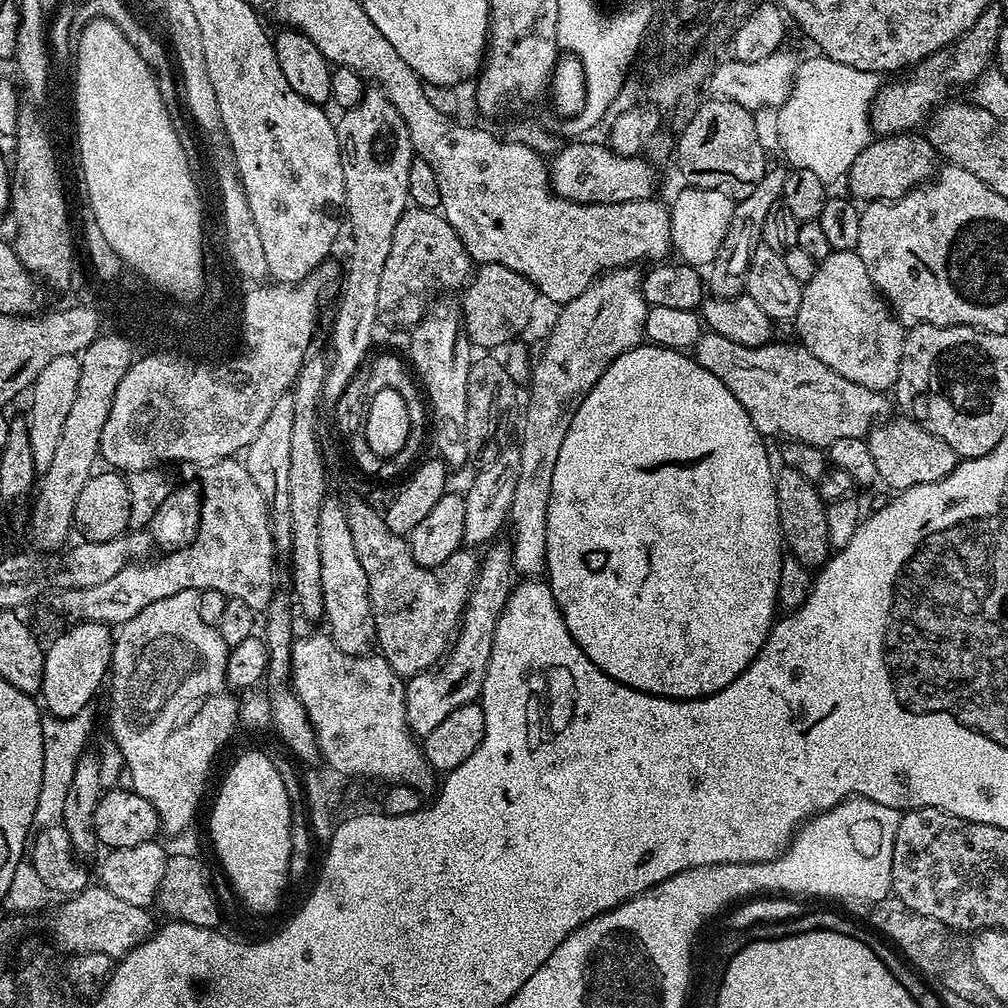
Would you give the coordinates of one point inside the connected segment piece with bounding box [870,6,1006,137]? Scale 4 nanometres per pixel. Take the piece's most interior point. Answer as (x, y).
(900, 106)

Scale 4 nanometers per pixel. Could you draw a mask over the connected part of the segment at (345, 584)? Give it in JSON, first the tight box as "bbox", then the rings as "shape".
{"bbox":[318,498,376,655],"shape":[[[325,498],[322,502],[322,514],[318,514],[318,547],[322,557],[322,598],[327,635],[332,637],[338,650],[346,654],[369,655],[376,642],[370,586],[366,582],[366,570],[362,570],[362,562],[358,562],[358,554],[354,551],[350,522],[339,499]]]}

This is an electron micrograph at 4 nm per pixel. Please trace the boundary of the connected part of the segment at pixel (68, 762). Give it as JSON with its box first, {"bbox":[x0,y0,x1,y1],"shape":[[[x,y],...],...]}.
{"bbox":[33,711,92,829],"shape":[[[91,711],[78,712],[60,720],[56,716],[45,715],[42,719],[42,786],[38,790],[38,806],[34,810],[33,825],[37,829],[60,823],[62,810],[66,803],[66,794],[70,790],[70,781],[80,757],[85,755],[88,739],[92,736]]]}

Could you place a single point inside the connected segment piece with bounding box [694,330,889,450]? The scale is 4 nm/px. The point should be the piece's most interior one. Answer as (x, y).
(787, 392)

